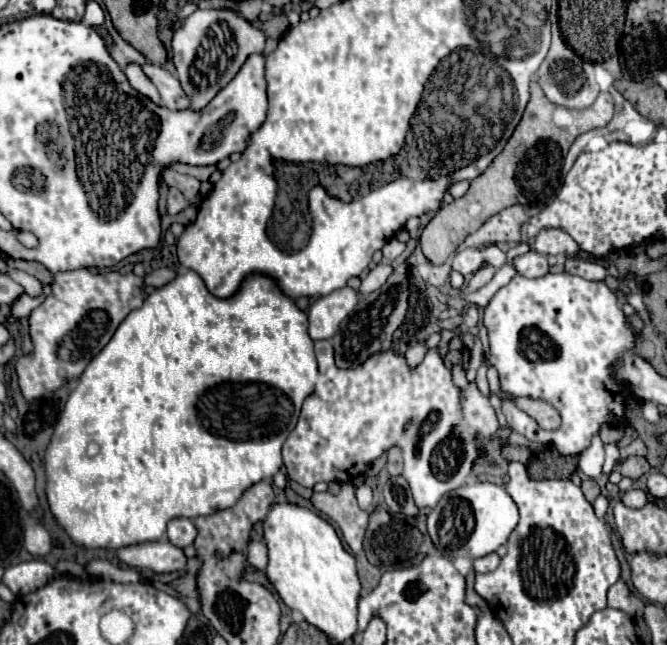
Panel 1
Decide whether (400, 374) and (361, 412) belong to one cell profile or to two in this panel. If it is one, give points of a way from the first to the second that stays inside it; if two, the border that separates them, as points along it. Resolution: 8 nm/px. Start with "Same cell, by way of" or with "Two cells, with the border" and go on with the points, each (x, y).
Same cell, by way of (387, 399)

